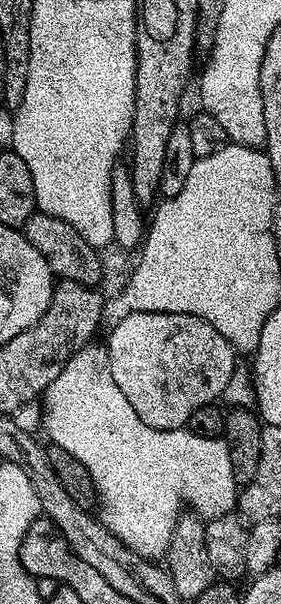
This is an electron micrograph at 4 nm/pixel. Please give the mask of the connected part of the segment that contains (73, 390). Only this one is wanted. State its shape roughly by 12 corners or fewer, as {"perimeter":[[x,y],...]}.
{"perimeter":[[73,352],[42,394],[44,428],[96,487],[98,519],[159,561],[180,507],[238,504],[227,452],[151,428]]}

